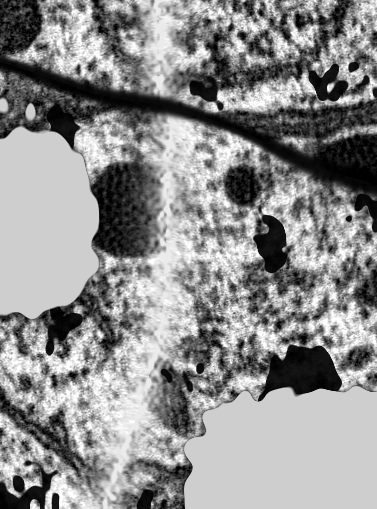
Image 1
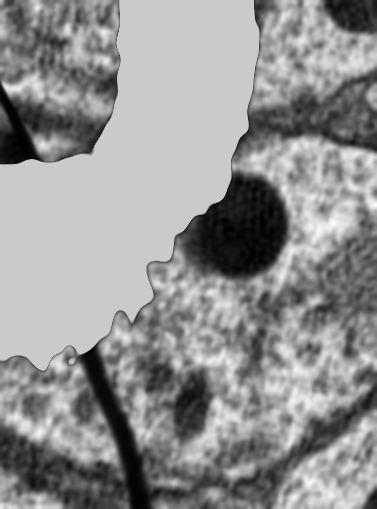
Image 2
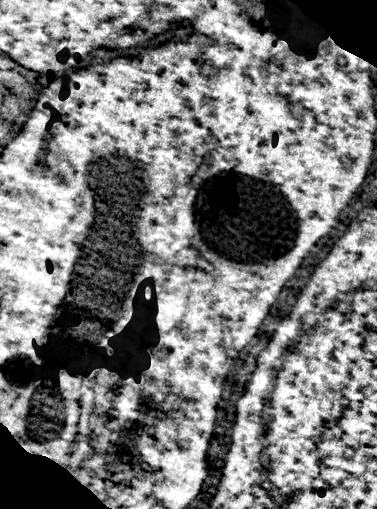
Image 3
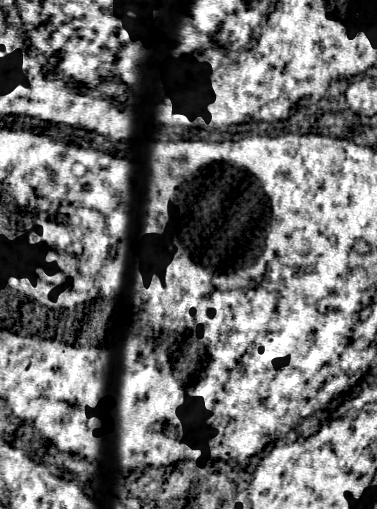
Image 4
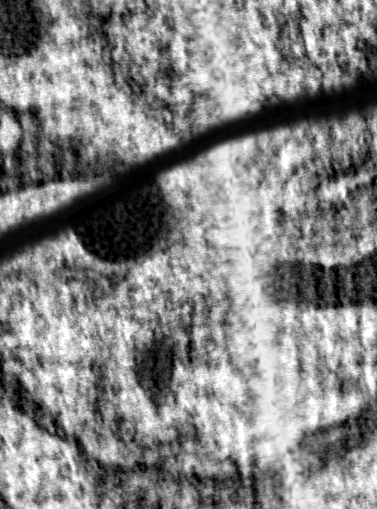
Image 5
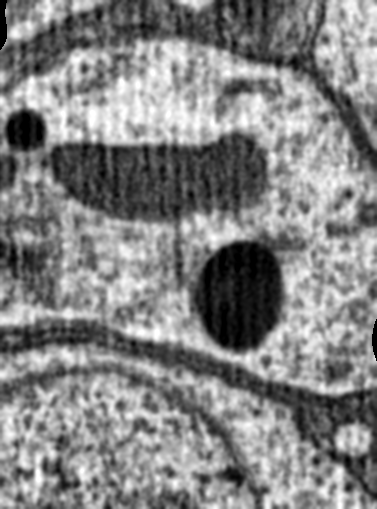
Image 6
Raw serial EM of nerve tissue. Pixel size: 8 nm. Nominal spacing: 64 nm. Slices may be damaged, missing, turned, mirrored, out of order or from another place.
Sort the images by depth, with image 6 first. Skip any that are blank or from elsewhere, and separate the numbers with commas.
6, 3, 4, 5, 2, 1

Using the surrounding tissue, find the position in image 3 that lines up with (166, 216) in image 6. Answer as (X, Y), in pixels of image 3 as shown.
(145, 264)

